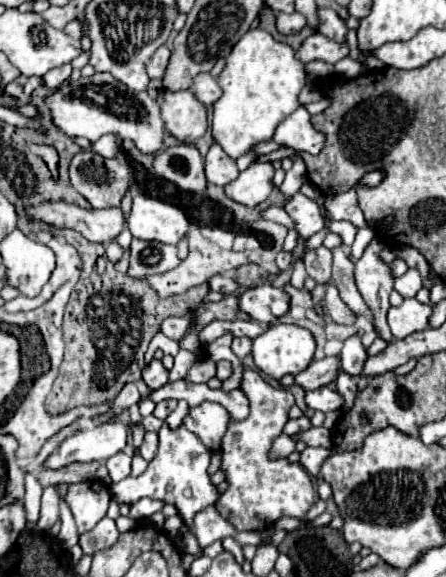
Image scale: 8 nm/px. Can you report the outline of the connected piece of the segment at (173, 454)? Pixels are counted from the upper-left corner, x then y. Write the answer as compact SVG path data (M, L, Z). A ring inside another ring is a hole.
M164 423L160 427L160 431L158 431L158 437L160 437L158 453L148 463L146 471L142 475L138 475L138 477L130 475L130 477L122 479L120 483L112 483L110 485L112 499L118 501L118 503L126 503L126 505L132 505L132 503L136 503L142 497L158 499L162 503L174 505L178 509L178 515L180 515L182 523L192 529L196 513L200 513L200 511L216 505L218 495L220 495L218 489L216 489L216 485L212 485L212 479L210 479L210 473L208 473L212 453L184 425L180 425L176 429L170 429Z

